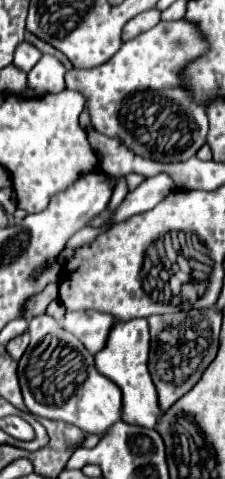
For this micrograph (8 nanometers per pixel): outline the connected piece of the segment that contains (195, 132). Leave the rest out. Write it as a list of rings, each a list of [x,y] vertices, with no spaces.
[[[186,20],[158,22],[152,30],[136,36],[122,44],[122,48],[102,66],[90,70],[72,68],[66,72],[66,88],[76,90],[86,100],[86,110],[90,114],[92,126],[110,138],[118,138],[134,154],[158,160],[158,162],[184,162],[192,158],[200,146],[206,144],[208,116],[206,108],[190,98],[190,92],[180,86],[180,70],[192,58],[198,58],[208,50],[208,44],[200,36],[198,28]]]

